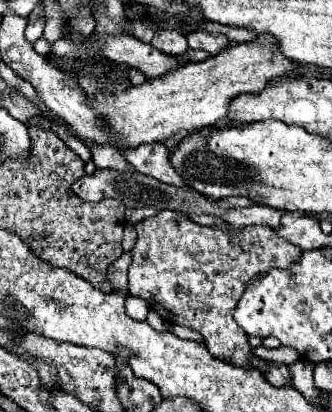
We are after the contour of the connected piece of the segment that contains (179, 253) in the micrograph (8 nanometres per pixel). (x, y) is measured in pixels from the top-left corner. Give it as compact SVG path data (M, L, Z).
M161 210L157 216L137 222L135 230L137 242L131 250L133 262L129 266L129 294L143 298L149 304L149 308L159 312L167 324L179 324L199 332L213 356L229 360L231 364L241 368L251 368L253 348L247 340L247 334L233 318L235 306L251 278L259 278L267 274L271 268L289 268L289 264L299 260L301 248L277 236L273 228L229 228L225 232L217 226L195 224L187 216L181 216L181 212L169 210Z

